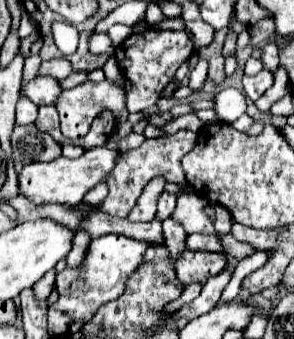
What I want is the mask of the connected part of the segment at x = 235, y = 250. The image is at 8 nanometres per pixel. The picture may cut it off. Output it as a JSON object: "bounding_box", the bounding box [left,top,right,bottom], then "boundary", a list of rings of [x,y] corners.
{"bounding_box":[217,233,256,260],"boundary":[[[232,233],[220,237],[217,235],[217,237],[222,244],[223,252],[232,258],[242,260],[246,258],[246,256],[250,256],[250,254],[256,252],[249,244],[236,240],[236,238],[232,236]]]}

